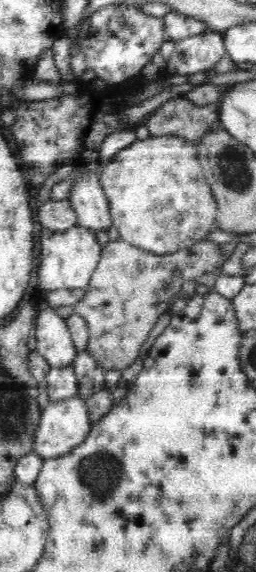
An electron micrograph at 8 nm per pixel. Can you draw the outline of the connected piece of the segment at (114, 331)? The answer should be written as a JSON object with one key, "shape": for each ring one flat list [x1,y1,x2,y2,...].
{"shape":[[208,238,193,243,186,249,176,250,172,255,155,255,122,239,116,239,101,247,98,267,92,273,90,283,83,290,86,292,84,299,72,307,58,307,56,314,60,315,61,319,68,319,75,314,80,315,89,328,90,340,87,349,92,352,90,356,96,358,96,362,104,368,105,373,110,369,119,369,121,373,140,355,142,343,148,339,160,315,164,315,170,309,169,305,180,294,182,285,206,273,220,273,224,263,220,244]]}

